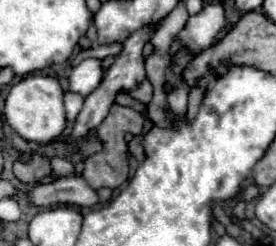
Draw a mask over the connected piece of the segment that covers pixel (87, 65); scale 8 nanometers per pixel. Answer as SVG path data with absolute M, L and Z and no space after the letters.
M84 59L70 73L70 91L88 97L102 81L104 69L100 59Z

